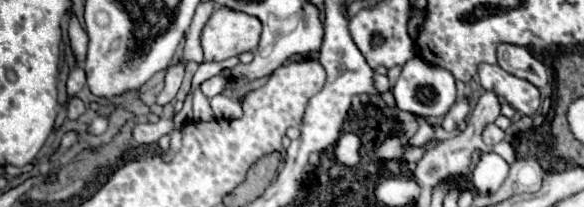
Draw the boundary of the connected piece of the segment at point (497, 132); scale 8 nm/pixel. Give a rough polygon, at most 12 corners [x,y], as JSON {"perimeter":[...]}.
{"perimeter":[[489,123],[483,129],[483,141],[491,147],[503,141],[505,133]]}

